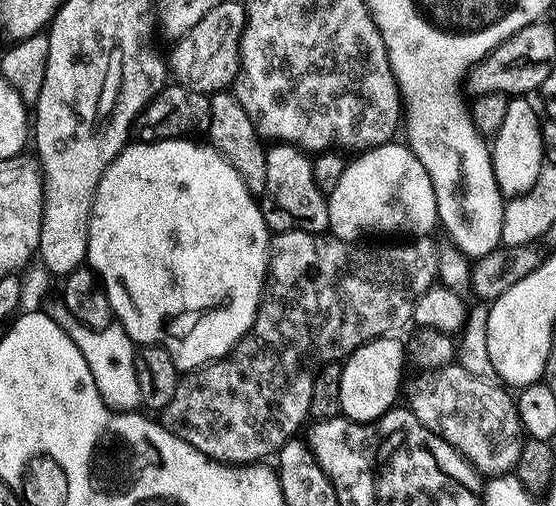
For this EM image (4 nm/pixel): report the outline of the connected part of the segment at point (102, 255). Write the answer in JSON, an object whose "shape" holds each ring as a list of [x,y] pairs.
{"shape":[[[175,138],[127,143],[122,153],[110,163],[108,170],[102,175],[100,186],[96,190],[86,251],[86,264],[98,277],[102,289],[106,292],[115,321],[133,338],[135,345],[163,348],[174,359],[174,365],[182,374],[189,374],[199,368],[205,368],[208,364],[226,359],[230,351],[250,333],[266,291],[272,243],[272,233],[266,225],[261,203],[250,193],[248,186],[244,186],[240,174],[236,174],[233,166],[209,143],[193,144],[192,141],[190,138]]]}

